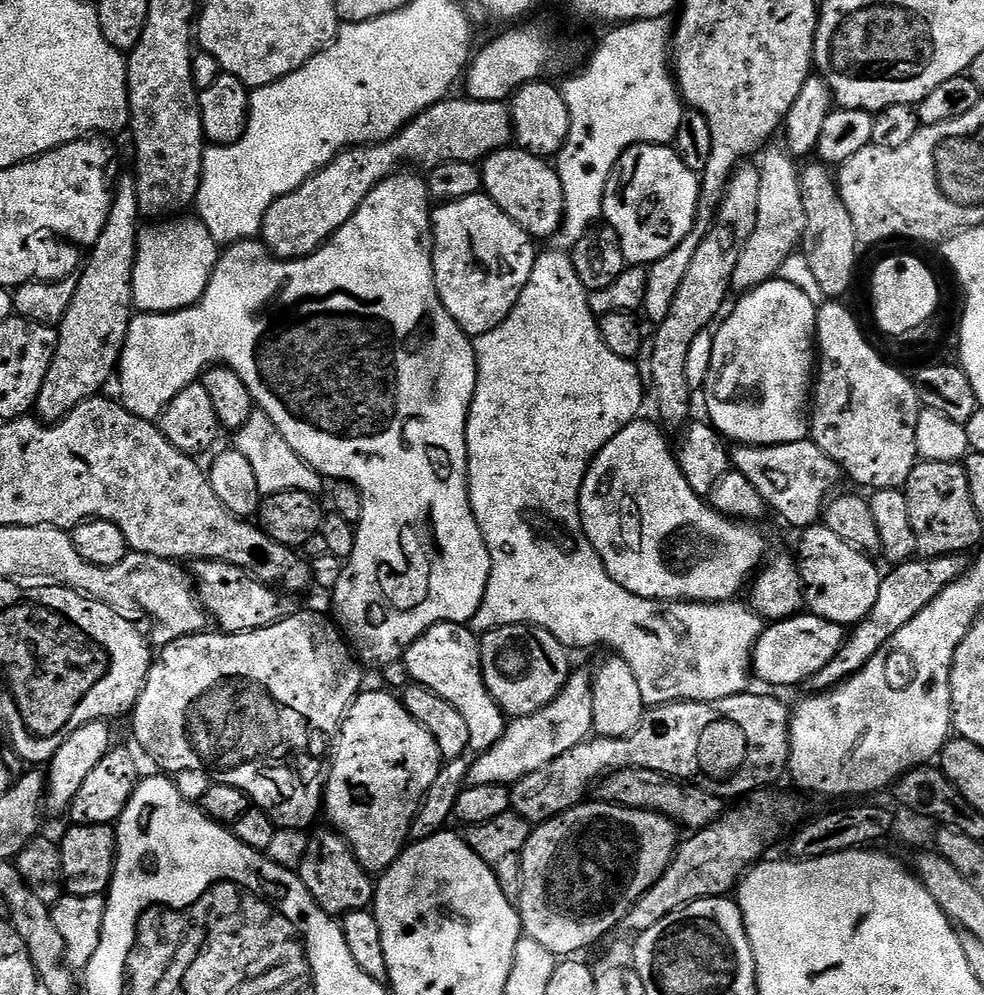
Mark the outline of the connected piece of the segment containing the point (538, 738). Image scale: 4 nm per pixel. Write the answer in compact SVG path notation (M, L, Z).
M573 671L567 684L542 710L529 716L517 716L505 727L502 738L490 746L490 750L479 753L468 765L467 783L474 786L514 785L526 774L542 770L554 758L562 758L566 750L583 744L593 735L593 703L591 702L592 676L588 672Z

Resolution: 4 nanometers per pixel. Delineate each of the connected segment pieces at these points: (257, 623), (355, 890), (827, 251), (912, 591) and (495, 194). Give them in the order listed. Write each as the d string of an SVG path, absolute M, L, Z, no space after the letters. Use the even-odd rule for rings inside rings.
M197 560L191 565L190 575L194 581L196 595L204 606L205 612L218 623L219 631L249 632L276 624L298 611L295 595L269 588L253 576L247 576L240 568L225 564L222 560Z
M324 826L321 832L312 832L306 846L306 858L298 869L300 881L326 915L343 918L347 912L365 911L374 900L374 880L352 855L352 848L344 837L331 827Z
M823 162L803 165L799 169L803 209L806 210L806 228L802 251L806 266L814 273L825 298L844 298L852 288L856 276L856 247L858 241L850 212L840 197L840 185L833 169Z
M963 555L939 556L933 560L913 558L907 560L905 564L895 565L891 569L892 573L889 576L887 573L880 581L874 610L870 610L870 614L866 614L863 622L855 625L847 633L838 654L834 654L834 660L827 663L826 666L822 666L822 670L818 670L818 674L812 677L811 691L813 693L827 692L829 688L844 683L858 670L866 667L870 658L874 658L874 654L878 654L880 647L890 638L894 638L894 634L898 634L898 630L902 630L902 626L906 626L906 622L910 622L910 618L914 618L923 608L930 606L930 602L934 602L934 598L942 590L946 590L946 586L950 586L963 575L966 569L964 560Z
M509 146L482 161L483 191L507 216L537 241L555 237L564 220L562 182L555 167L545 157Z

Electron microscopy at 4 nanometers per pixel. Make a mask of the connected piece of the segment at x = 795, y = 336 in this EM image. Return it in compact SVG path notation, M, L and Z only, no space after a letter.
M779 278L765 281L752 291L743 293L738 300L736 309L723 317L724 325L722 320L714 332L714 358L710 358L710 374L702 389L704 404L708 407L707 419L721 436L740 444L771 446L803 440L810 432L806 405L814 384L818 305L810 302L798 286L790 286L790 282Z

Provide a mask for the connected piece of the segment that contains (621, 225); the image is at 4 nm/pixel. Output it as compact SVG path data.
M635 144L622 154L614 166L604 191L604 215L607 227L618 234L625 261L632 266L647 266L666 258L692 232L696 224L696 208L700 204L700 181L697 173L691 172L678 158L675 147L663 144Z

